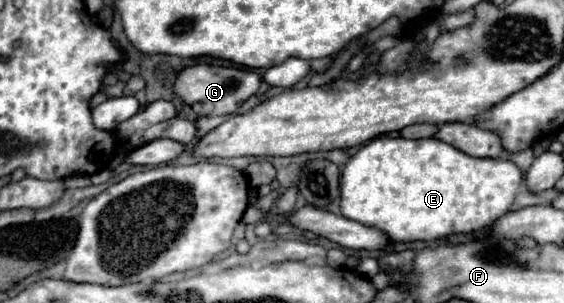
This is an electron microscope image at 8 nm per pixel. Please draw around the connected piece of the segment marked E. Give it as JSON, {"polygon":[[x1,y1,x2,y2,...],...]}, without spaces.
{"polygon":[[387,135,385,137,375,137,369,143,365,143,343,167,343,173,341,173,341,213,347,219,359,221,359,223,369,225,369,227,383,229,397,243,405,243,405,241,437,241,437,239,449,237,449,235,479,231,479,229,491,225,501,215,505,215,509,211,509,207,513,205,513,201,515,201,515,195,517,195,519,185,521,185,521,175,523,175,521,169,513,161,507,161,507,159,477,159,477,157,465,155,463,151,459,151,453,145,449,145,445,141,439,141,435,137,417,139,417,141,411,141,411,139,405,139,405,137,387,137]]}

